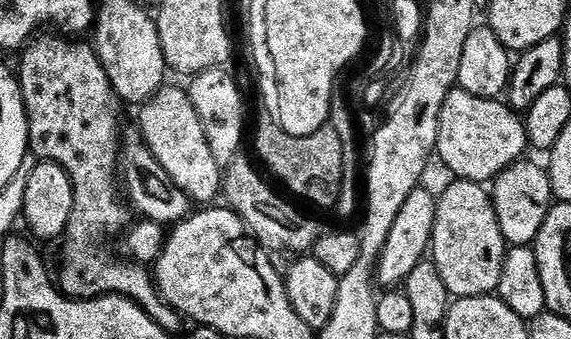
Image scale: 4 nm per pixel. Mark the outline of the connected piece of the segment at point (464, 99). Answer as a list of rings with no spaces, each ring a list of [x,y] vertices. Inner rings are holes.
[[[456,86],[447,94],[439,114],[436,155],[441,156],[454,177],[488,185],[522,159],[528,148],[525,121],[508,103],[500,99],[475,98],[475,94],[467,94],[467,90]]]

